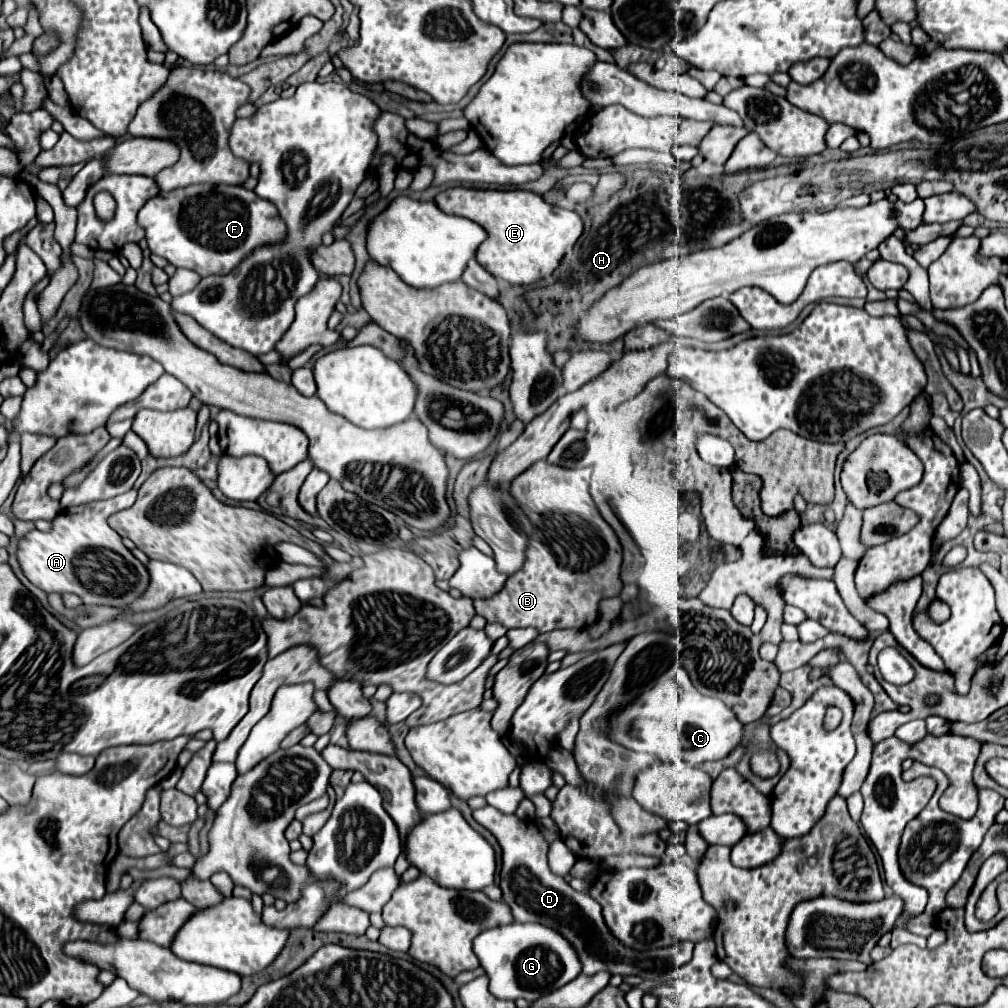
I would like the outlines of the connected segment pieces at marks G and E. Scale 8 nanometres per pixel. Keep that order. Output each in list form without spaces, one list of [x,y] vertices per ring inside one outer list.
[[[515,921],[511,925],[489,929],[487,933],[481,933],[481,935],[475,937],[473,951],[479,957],[481,967],[489,975],[489,979],[491,979],[489,991],[497,999],[515,1001],[515,999],[523,997],[525,1001],[533,1003],[539,997],[545,997],[545,995],[561,989],[563,985],[573,981],[581,973],[581,963],[579,963],[579,957],[577,957],[575,949],[571,947],[571,943],[567,939],[563,939],[563,935],[559,935],[559,931],[553,931],[551,927],[545,927],[545,925],[539,925],[539,923],[517,923]]]
[[[451,187],[441,191],[435,197],[435,203],[441,207],[441,211],[467,217],[487,231],[487,239],[477,249],[477,261],[493,277],[503,279],[509,285],[529,285],[539,277],[553,273],[571,243],[583,231],[583,223],[575,211],[549,205],[533,191],[483,191]]]

